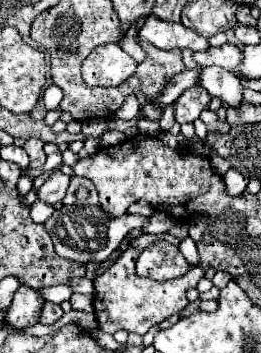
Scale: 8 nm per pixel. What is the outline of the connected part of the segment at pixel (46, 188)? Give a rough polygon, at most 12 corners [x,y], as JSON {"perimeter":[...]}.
{"perimeter":[[57,171],[37,189],[47,205],[65,197],[69,175]]}

